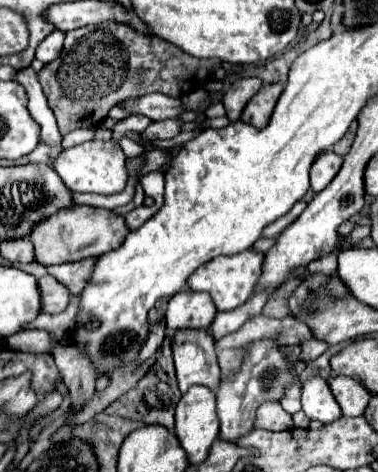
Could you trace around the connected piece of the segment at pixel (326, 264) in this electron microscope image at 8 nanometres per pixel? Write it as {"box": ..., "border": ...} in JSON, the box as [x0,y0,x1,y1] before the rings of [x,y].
{"box":[307,253,337,275],"border":[[[337,253],[326,255],[328,257],[321,257],[318,260],[312,261],[307,266],[309,273],[322,273],[332,275],[337,269]]]}

